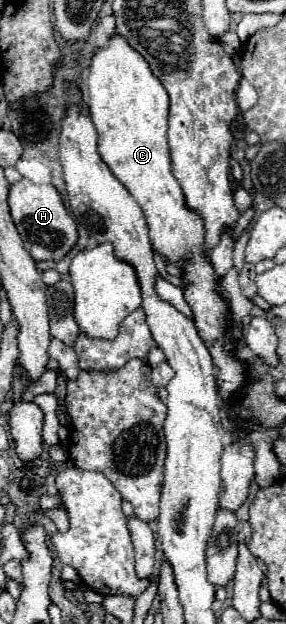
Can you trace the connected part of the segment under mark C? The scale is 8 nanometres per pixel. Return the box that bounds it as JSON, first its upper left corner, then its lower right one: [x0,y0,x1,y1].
[88,34,246,398]

